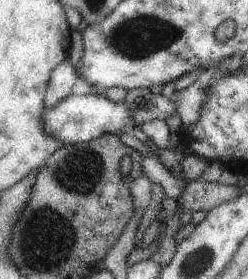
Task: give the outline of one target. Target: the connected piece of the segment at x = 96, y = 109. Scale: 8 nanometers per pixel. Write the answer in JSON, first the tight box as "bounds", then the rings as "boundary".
{"bounds":[40,93,134,146],"boundary":[[[71,93],[55,105],[46,106],[40,115],[40,120],[44,133],[61,146],[85,143],[103,134],[130,133],[134,127],[134,123],[128,118],[126,107],[122,101],[113,104],[105,97],[94,93],[82,95]]]}

